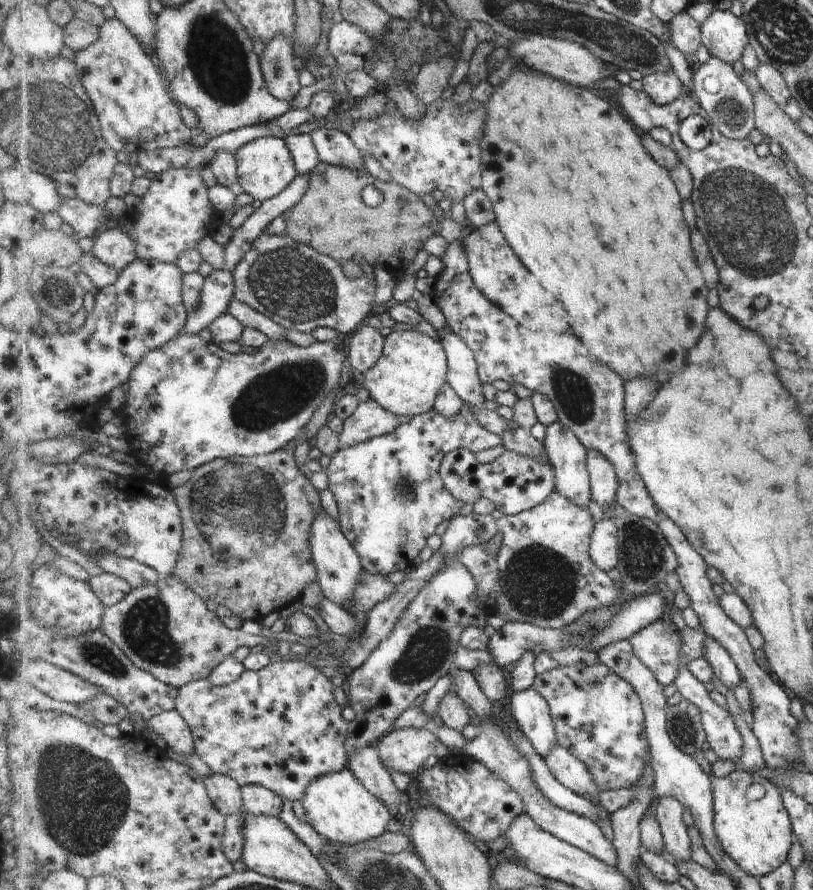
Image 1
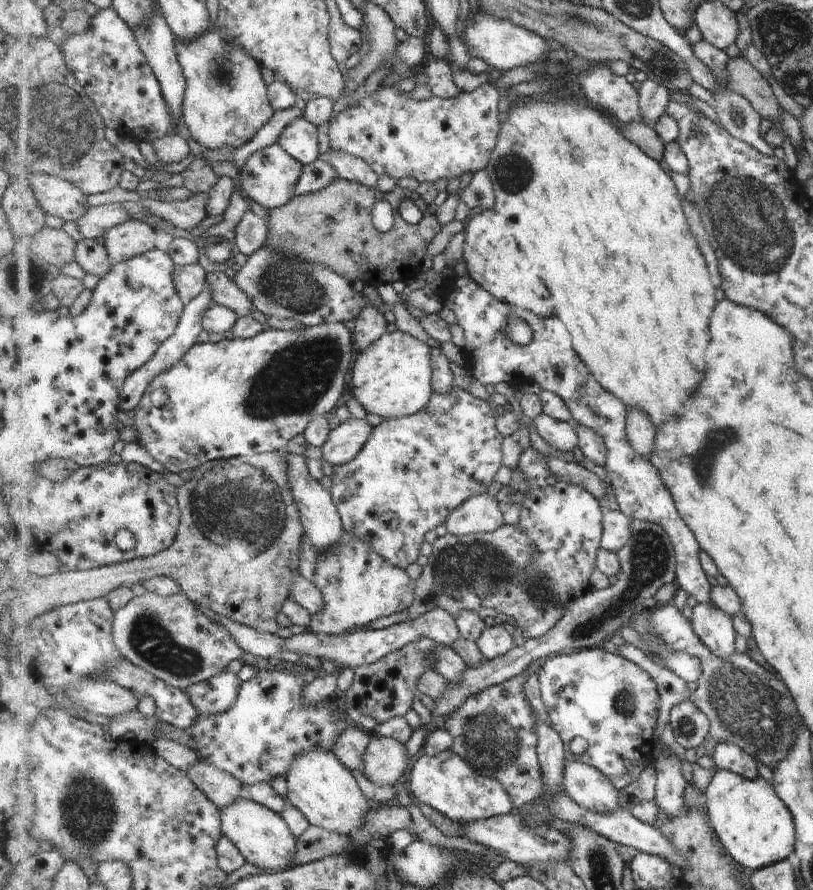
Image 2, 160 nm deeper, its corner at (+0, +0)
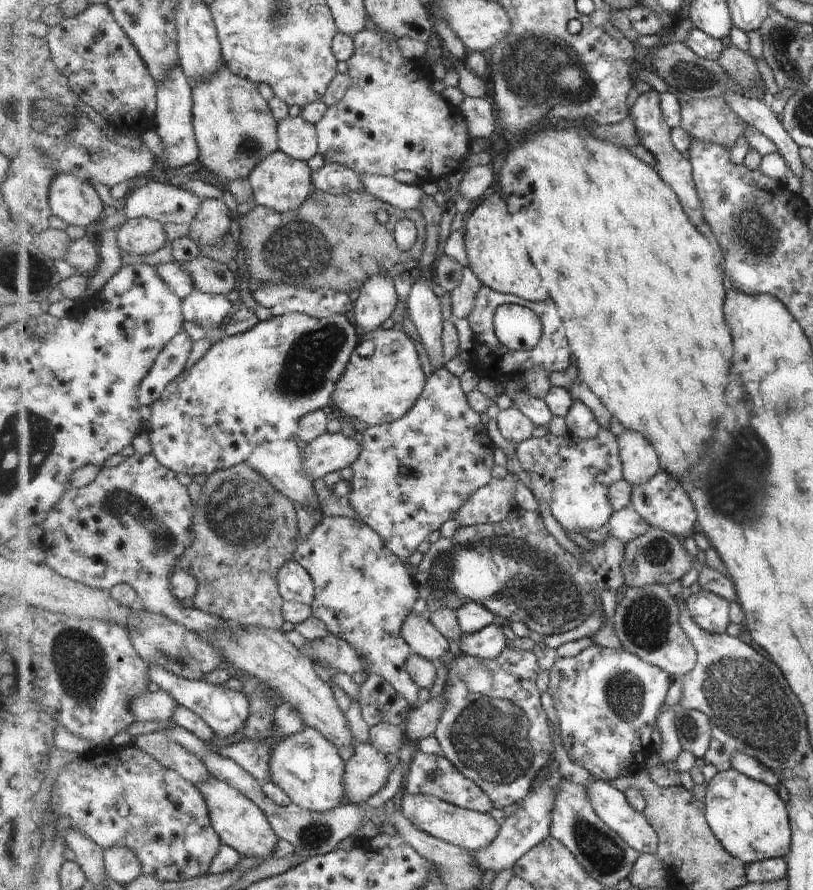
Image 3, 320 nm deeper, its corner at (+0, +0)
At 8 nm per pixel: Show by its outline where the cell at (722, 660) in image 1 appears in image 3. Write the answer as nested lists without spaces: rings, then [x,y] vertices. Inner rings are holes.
[[[704,591],[693,593],[683,603],[696,623],[713,634],[725,633],[730,622],[730,602],[718,594]]]

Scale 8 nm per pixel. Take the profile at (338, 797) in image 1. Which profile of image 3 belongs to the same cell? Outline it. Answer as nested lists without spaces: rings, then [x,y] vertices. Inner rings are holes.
[[[307,727],[281,741],[272,750],[269,761],[271,782],[282,788],[297,806],[322,813],[347,802],[347,792],[344,790],[345,767],[346,762],[341,760],[337,746],[313,727]]]

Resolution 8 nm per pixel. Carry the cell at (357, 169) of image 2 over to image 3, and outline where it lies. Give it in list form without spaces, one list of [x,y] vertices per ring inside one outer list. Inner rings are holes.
[[[361,172],[360,177],[368,188],[367,192],[401,210],[419,211],[423,206],[424,190],[419,186],[401,184],[395,178],[370,175],[365,172]]]

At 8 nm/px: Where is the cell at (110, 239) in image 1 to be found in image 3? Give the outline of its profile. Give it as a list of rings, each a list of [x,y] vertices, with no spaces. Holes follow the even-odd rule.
[[[132,218],[117,231],[119,250],[131,254],[151,254],[167,246],[165,224],[150,218]]]

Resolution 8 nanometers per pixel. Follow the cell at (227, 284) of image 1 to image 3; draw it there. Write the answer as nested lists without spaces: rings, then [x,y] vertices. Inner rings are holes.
[[[183,329],[163,349],[151,372],[146,376],[140,388],[140,401],[143,405],[157,402],[165,389],[183,374],[185,364],[193,350],[193,339]]]

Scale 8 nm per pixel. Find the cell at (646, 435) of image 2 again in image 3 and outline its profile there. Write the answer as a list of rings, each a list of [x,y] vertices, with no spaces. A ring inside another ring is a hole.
[[[625,430],[618,440],[627,482],[633,486],[645,484],[662,470],[657,451],[642,434]]]

